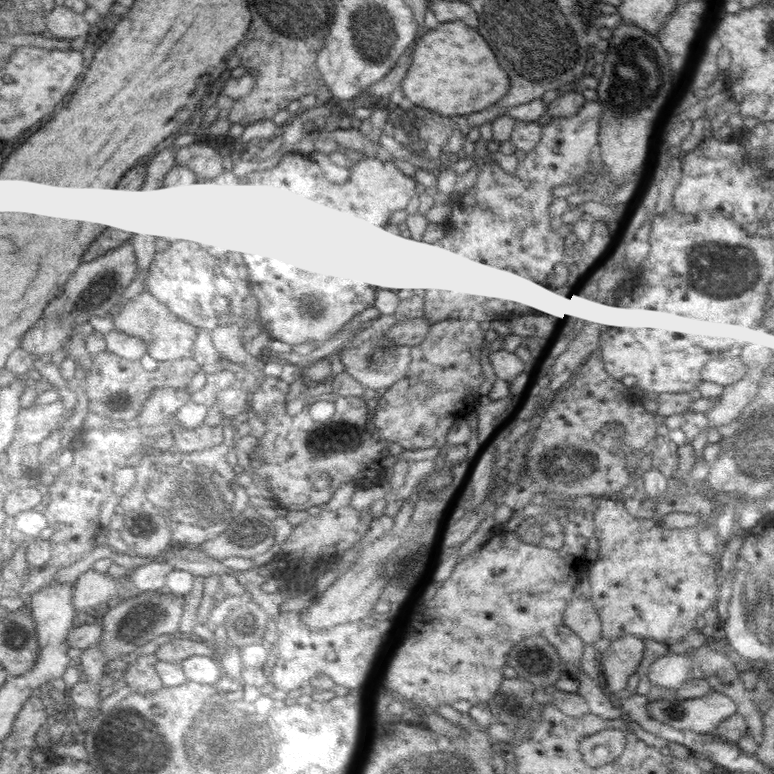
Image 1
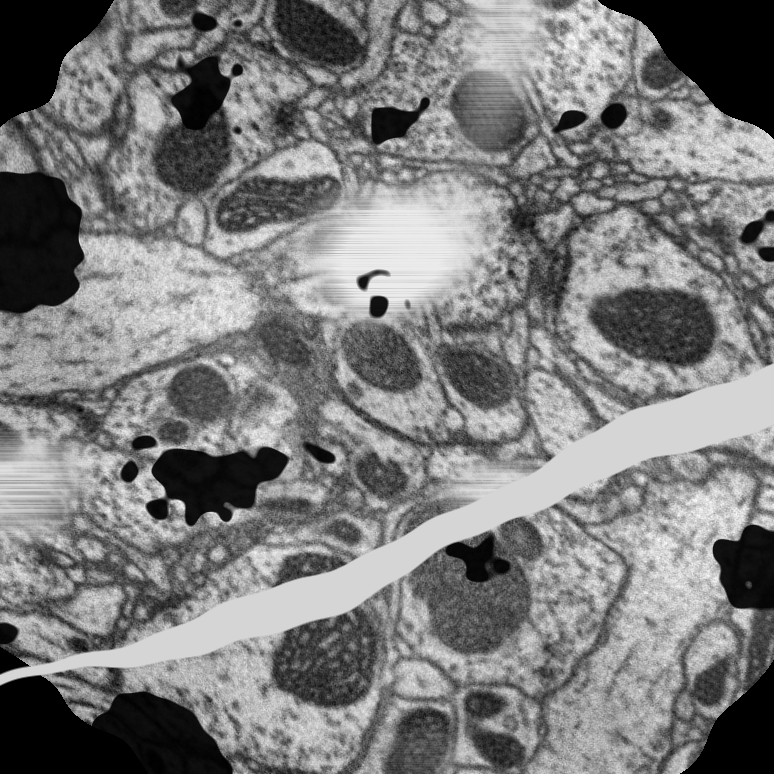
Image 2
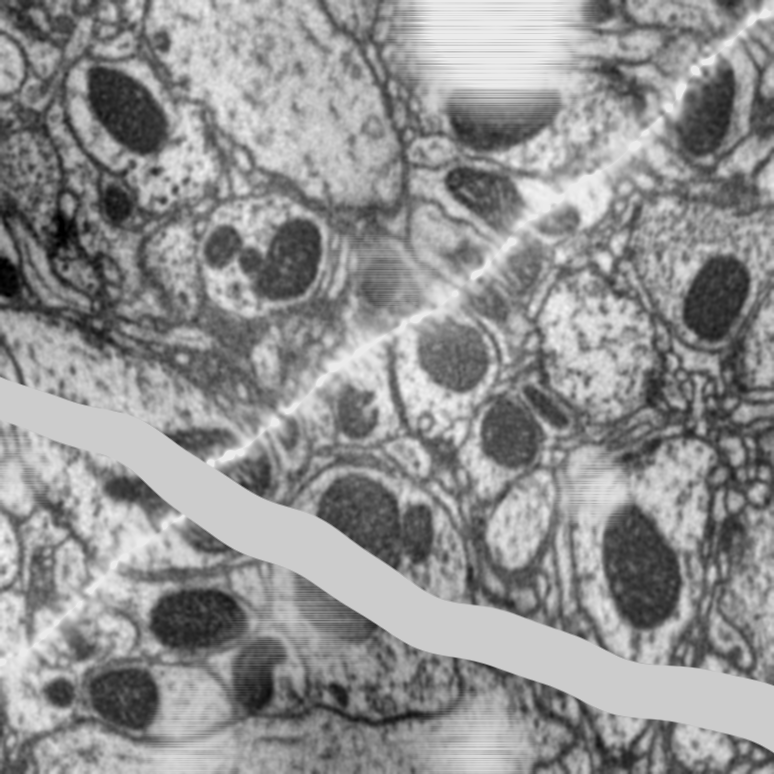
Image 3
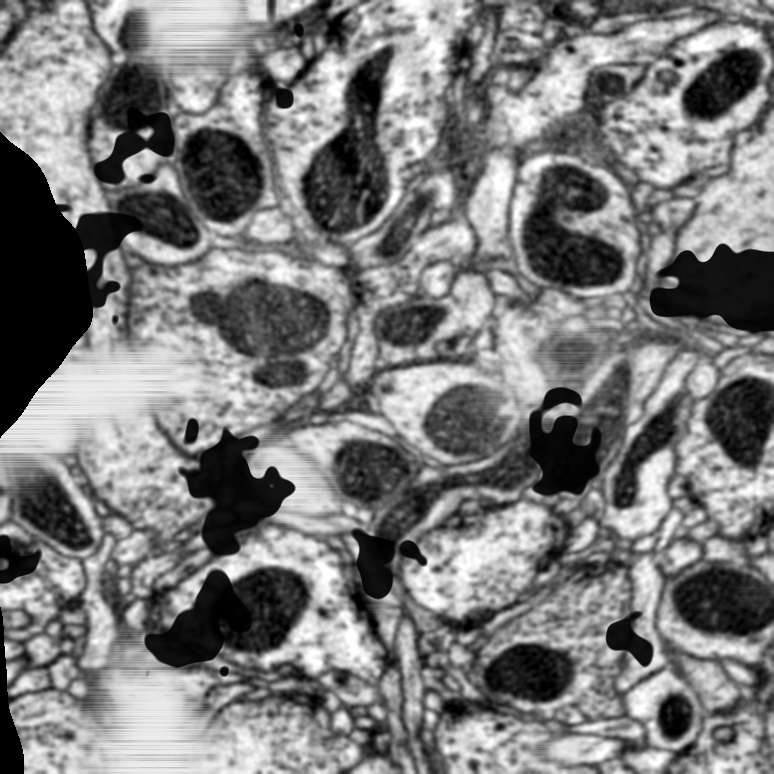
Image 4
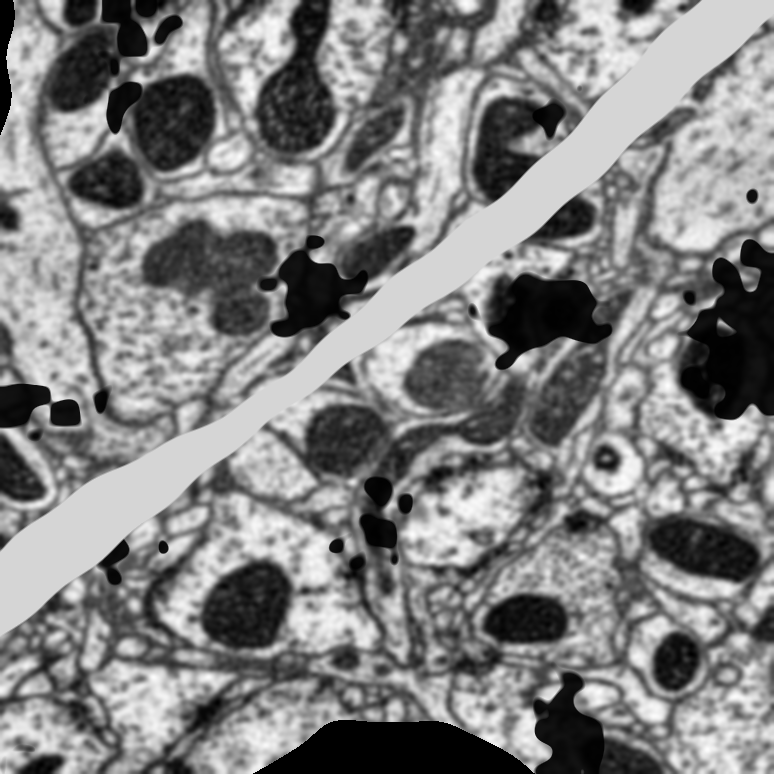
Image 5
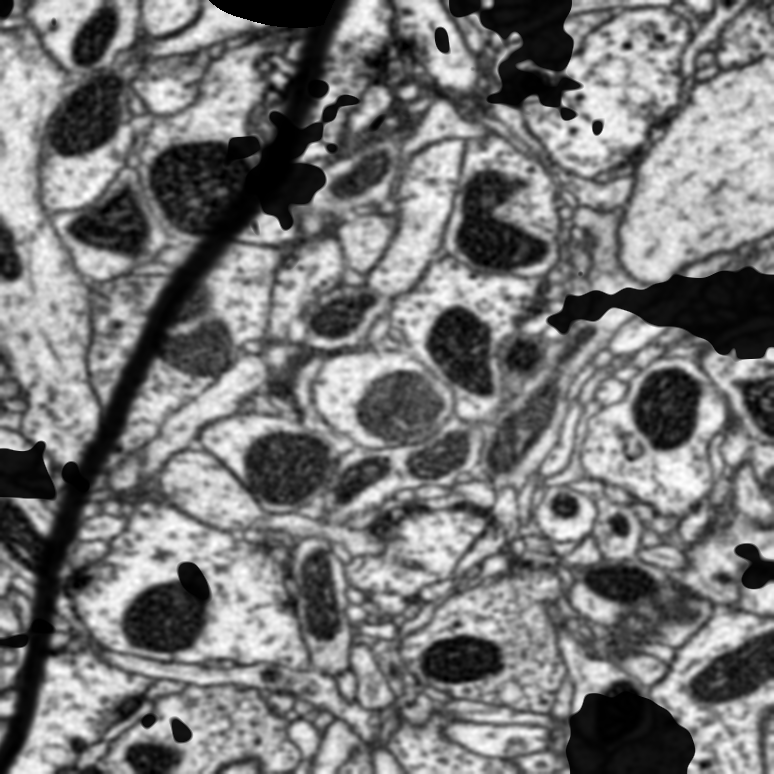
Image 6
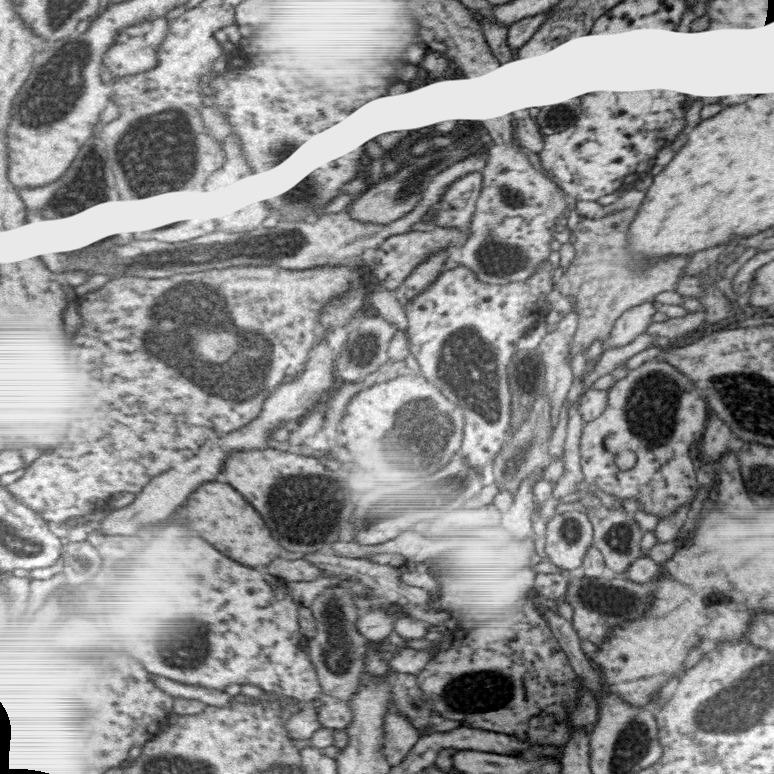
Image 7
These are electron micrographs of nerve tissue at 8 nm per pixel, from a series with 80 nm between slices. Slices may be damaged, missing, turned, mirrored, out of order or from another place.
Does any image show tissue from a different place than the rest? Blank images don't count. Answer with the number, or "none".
1

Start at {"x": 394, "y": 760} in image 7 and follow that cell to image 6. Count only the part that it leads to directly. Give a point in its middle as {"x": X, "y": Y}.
{"x": 374, "y": 694}

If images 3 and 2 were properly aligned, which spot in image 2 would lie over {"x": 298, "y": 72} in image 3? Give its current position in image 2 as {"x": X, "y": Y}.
{"x": 54, "y": 314}

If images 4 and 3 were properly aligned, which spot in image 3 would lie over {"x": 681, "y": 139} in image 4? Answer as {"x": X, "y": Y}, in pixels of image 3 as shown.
{"x": 177, "y": 150}

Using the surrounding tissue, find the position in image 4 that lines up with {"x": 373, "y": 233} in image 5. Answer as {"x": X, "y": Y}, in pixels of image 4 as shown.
{"x": 420, "y": 306}

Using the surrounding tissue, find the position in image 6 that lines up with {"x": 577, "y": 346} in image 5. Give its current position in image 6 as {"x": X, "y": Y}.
{"x": 531, "y": 383}

